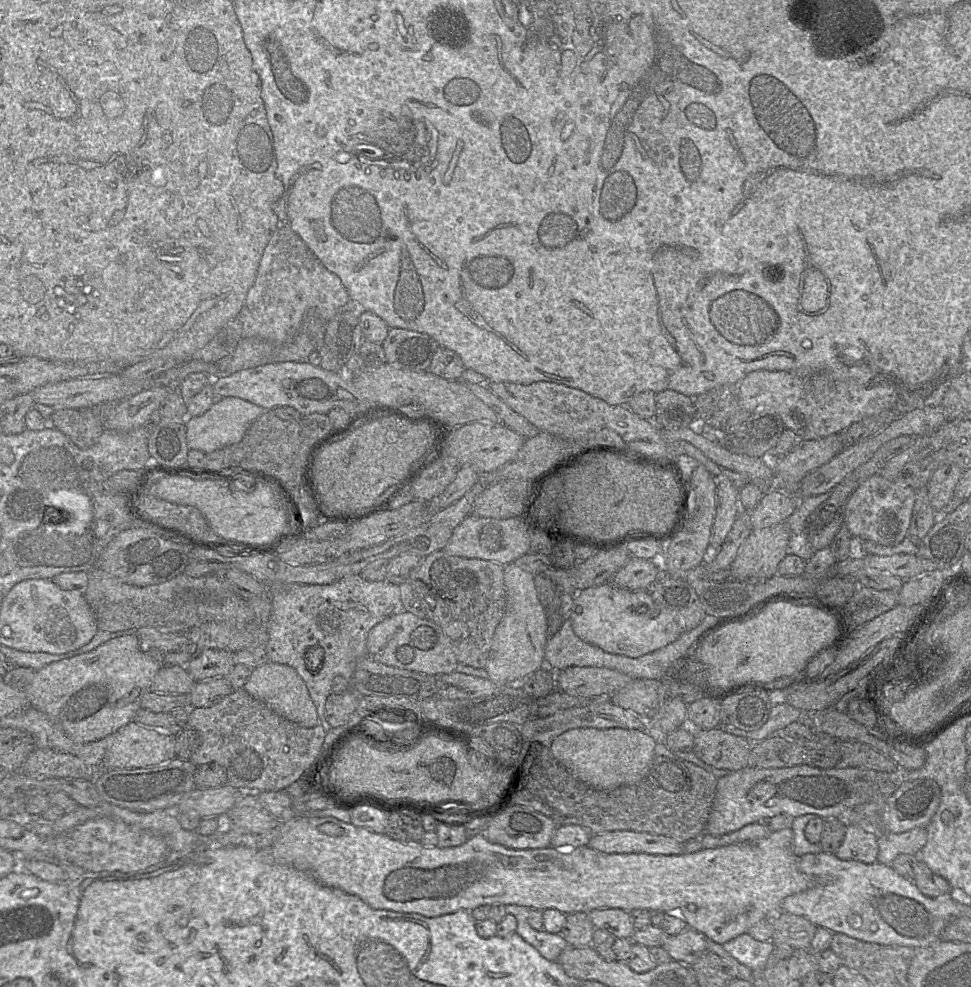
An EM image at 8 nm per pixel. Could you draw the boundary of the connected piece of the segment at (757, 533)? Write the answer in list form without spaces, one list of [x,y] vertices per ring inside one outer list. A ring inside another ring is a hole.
[[[786,522],[753,530],[738,549],[729,570],[738,580],[759,580],[776,574],[790,540]]]

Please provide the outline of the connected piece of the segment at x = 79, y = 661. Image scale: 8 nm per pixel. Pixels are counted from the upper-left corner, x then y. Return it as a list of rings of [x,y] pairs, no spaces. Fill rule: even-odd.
[[[135,635],[111,639],[94,650],[53,662],[35,672],[25,688],[29,706],[48,715],[73,741],[86,743],[129,724],[162,663],[141,649]]]

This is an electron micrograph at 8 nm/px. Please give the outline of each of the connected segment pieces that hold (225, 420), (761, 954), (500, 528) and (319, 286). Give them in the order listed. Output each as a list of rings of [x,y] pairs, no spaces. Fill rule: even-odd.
[[[224,397],[200,416],[186,418],[186,438],[189,449],[205,454],[239,443],[250,425],[266,411],[265,408],[237,397]]]
[[[744,933],[722,945],[726,952],[751,970],[762,970],[771,954],[772,942],[760,942]]]
[[[469,515],[454,529],[443,551],[451,556],[507,565],[527,554],[529,548],[530,530],[519,517],[496,519]]]
[[[280,225],[264,249],[256,279],[248,291],[237,319],[241,323],[243,338],[258,337],[273,344],[291,342],[298,334],[307,310],[313,310],[324,321],[329,321],[349,302],[340,278],[327,270],[301,238],[287,225]]]

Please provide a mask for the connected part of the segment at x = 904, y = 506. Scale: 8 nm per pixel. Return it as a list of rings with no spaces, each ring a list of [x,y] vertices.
[[[880,474],[873,475],[850,496],[844,524],[856,539],[869,540],[884,546],[897,545],[908,536],[915,500],[915,489],[889,481]]]

